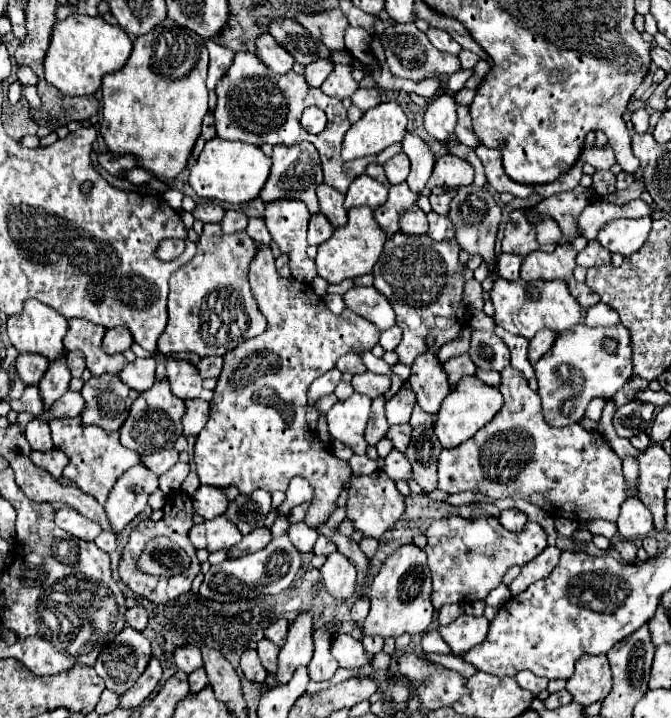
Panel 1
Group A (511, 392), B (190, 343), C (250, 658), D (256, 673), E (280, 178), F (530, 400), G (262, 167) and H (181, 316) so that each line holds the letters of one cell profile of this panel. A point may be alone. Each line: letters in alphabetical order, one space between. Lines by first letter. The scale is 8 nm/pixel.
A F
B H
C D
E
G

